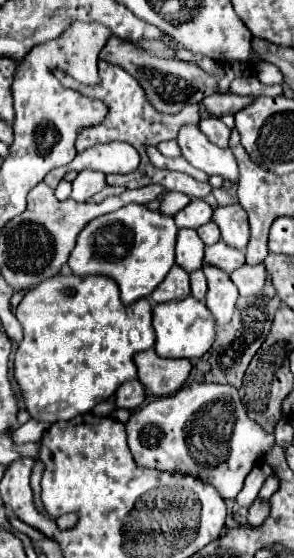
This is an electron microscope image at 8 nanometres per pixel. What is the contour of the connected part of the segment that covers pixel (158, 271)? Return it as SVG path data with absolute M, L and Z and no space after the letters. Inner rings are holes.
M128 204L116 212L102 214L82 228L76 246L70 252L68 266L76 276L108 276L120 288L122 304L134 304L146 298L166 278L174 266L174 244L178 226L170 216L148 210L140 204Z

